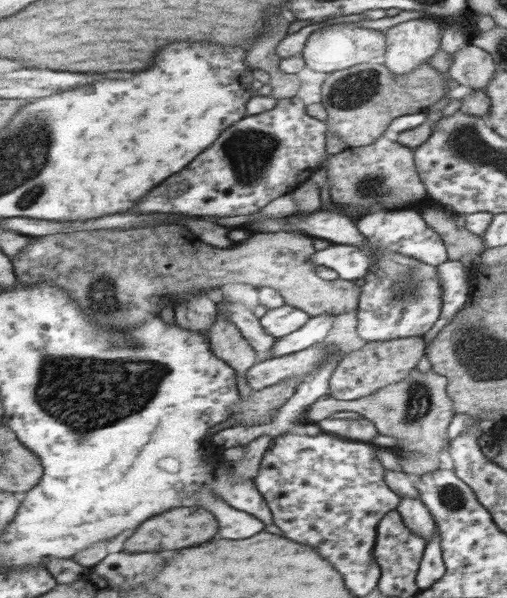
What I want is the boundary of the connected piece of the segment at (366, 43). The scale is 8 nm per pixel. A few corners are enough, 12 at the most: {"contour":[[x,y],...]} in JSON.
{"contour":[[355,23],[316,30],[306,66],[335,72],[385,50],[384,34]]}

